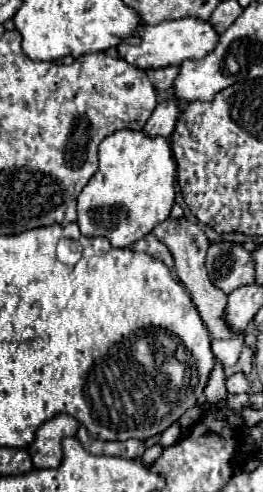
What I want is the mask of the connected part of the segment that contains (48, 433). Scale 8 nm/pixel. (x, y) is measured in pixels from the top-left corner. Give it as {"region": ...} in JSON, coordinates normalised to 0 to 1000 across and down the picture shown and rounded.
{"region":[[[217,843],[217,848],[171,856],[141,872],[133,896],[110,904],[125,945],[141,953],[224,949],[224,941],[240,933],[232,892],[262,888],[262,884],[285,884],[293,868],[300,868],[300,860],[270,843]]]}

